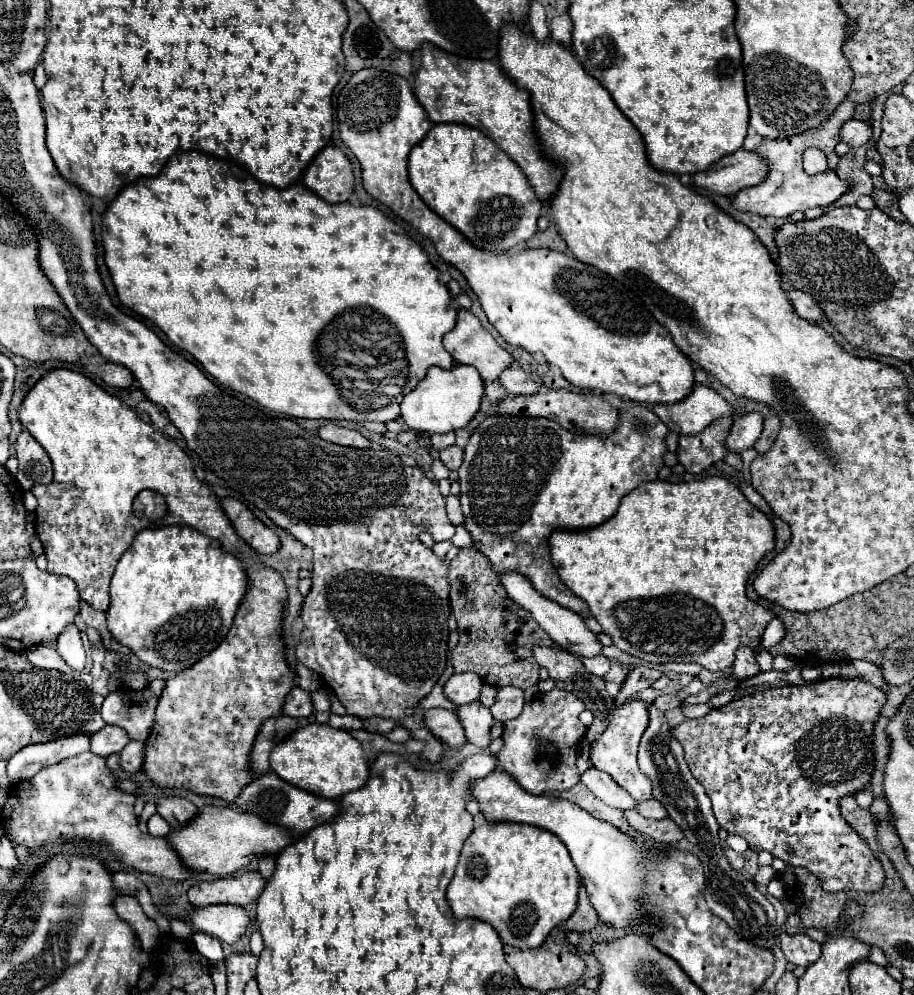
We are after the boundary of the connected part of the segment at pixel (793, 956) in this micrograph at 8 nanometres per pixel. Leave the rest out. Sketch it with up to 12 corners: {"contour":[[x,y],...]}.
{"contour":[[780,934],[786,960],[808,968],[820,944],[806,934]]}

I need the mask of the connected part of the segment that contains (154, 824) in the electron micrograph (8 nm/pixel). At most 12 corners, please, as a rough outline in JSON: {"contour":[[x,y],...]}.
{"contour":[[158,813],[147,821],[152,836],[168,836],[170,824]]}

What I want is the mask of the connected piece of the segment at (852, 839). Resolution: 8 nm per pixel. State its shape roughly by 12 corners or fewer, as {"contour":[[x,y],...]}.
{"contour":[[828,678],[672,730],[720,828],[878,892],[840,816],[886,694]]}

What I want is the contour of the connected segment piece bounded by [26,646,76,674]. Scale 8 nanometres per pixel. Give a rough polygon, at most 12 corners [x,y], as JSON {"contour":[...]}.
{"contour":[[54,646],[29,648],[28,660],[38,668],[76,674]]}

